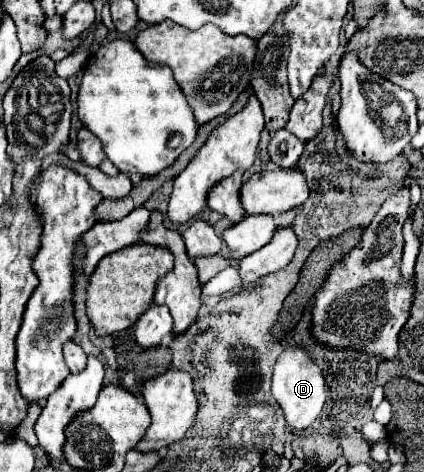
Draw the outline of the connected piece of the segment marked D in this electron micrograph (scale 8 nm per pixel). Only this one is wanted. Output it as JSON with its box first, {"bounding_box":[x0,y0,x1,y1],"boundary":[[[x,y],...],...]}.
{"bounding_box":[272,347,326,433],"boundary":[[[286,347],[286,351],[278,357],[274,367],[272,395],[284,411],[286,425],[294,433],[304,431],[314,423],[314,419],[318,417],[326,401],[326,381],[324,381],[322,369],[310,359],[308,351],[304,351],[302,347]]]}

